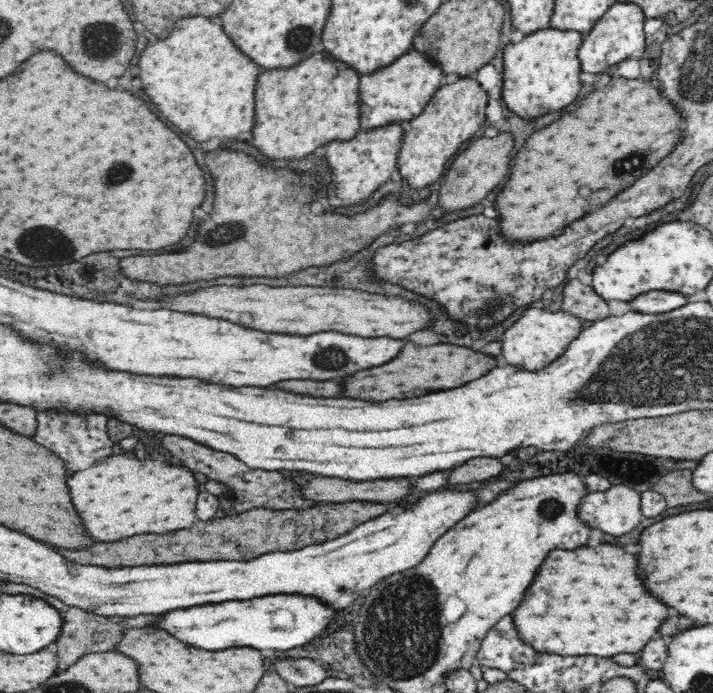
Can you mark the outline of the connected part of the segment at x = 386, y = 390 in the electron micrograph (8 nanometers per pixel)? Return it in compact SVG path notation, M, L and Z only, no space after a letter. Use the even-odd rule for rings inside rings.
M412 342L404 344L402 352L388 364L378 368L368 368L354 372L350 376L342 378L342 396L354 398L354 400L372 400L372 402L384 402L384 400L406 400L406 398L418 398L422 394L434 392L434 390L448 390L456 386L464 385L484 376L488 370L499 364L480 352L476 353L466 347L453 344L437 343L430 346L416 346Z

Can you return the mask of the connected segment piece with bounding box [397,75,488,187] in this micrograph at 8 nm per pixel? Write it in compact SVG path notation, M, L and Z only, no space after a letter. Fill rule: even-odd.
M475 75L459 76L456 82L438 88L424 110L404 124L403 143L397 160L402 178L412 187L425 187L445 174L448 160L486 120L486 106L488 92L478 84Z

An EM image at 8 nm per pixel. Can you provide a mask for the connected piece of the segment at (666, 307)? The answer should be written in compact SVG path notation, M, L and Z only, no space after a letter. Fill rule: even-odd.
M652 290L646 294L640 295L631 302L631 306L640 312L650 312L658 314L676 310L685 304L688 304L690 294L683 292L668 292L668 290Z

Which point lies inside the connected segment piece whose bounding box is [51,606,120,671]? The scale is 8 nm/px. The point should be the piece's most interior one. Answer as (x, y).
(82, 632)

